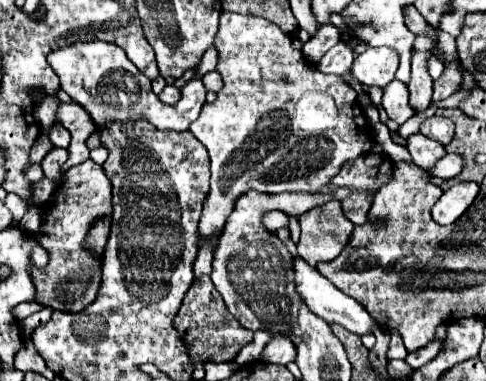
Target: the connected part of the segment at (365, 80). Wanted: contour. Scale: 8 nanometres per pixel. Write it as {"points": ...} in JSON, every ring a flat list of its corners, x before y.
{"points":[[378,47,357,54,352,65,352,75,366,87,386,87,398,69,398,53,394,49]]}

